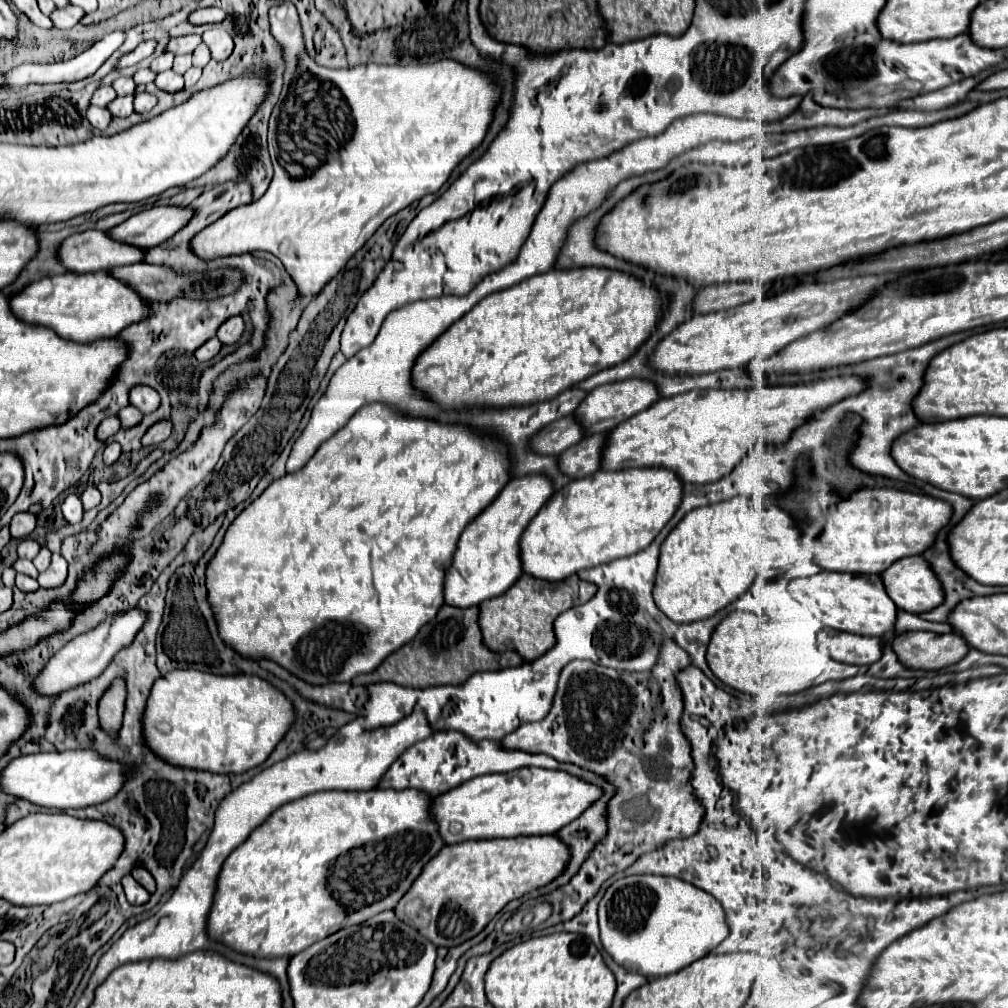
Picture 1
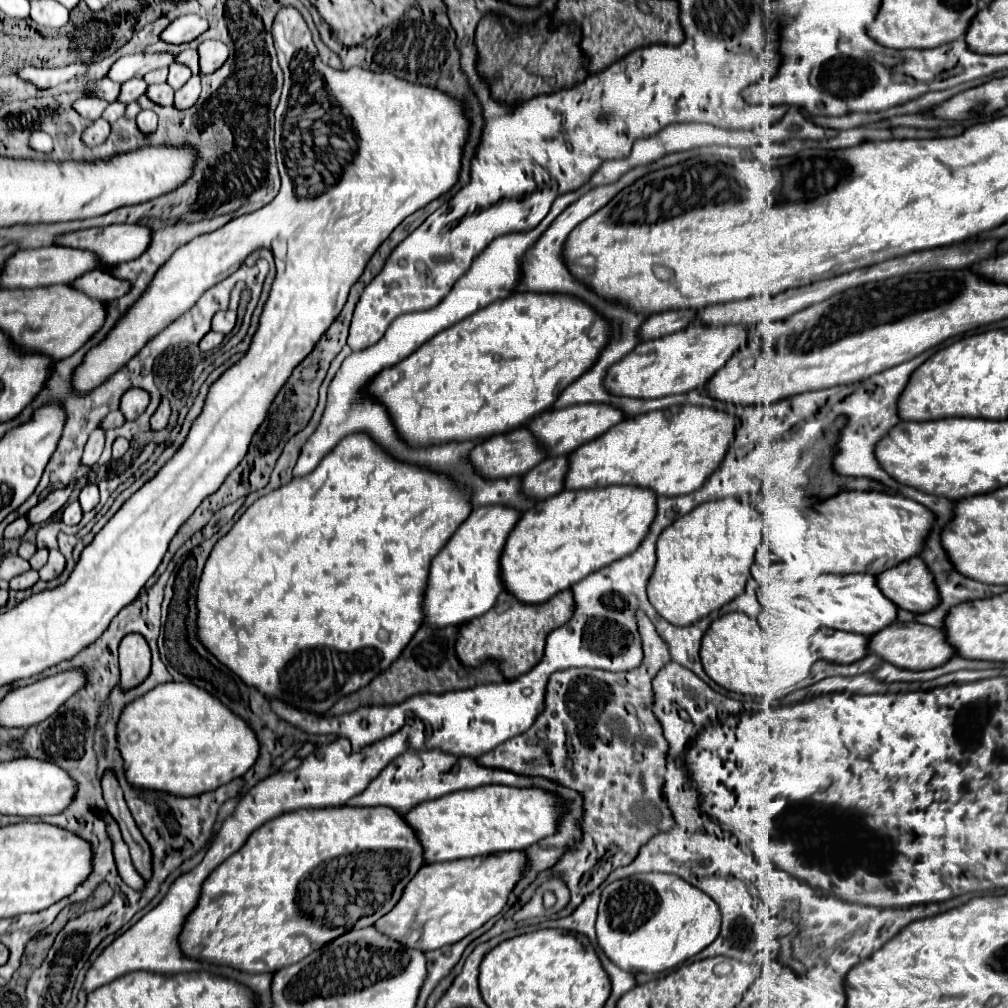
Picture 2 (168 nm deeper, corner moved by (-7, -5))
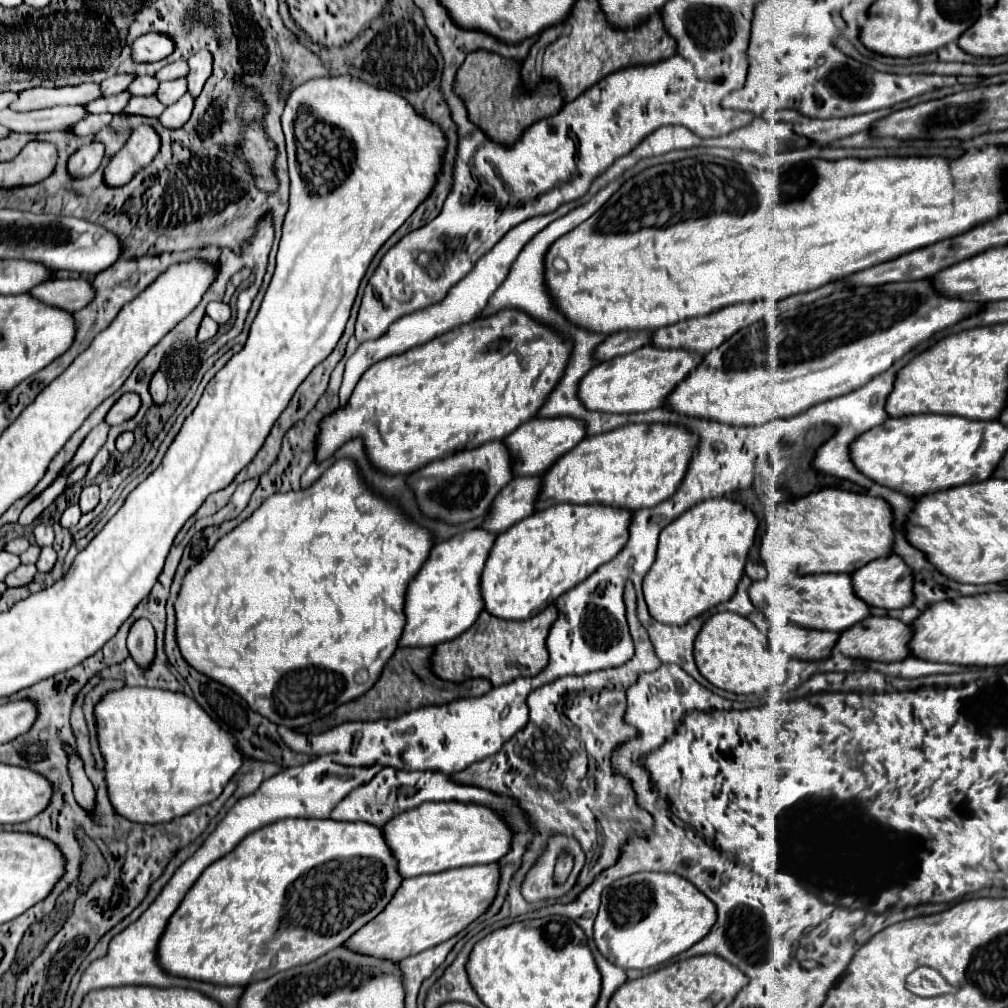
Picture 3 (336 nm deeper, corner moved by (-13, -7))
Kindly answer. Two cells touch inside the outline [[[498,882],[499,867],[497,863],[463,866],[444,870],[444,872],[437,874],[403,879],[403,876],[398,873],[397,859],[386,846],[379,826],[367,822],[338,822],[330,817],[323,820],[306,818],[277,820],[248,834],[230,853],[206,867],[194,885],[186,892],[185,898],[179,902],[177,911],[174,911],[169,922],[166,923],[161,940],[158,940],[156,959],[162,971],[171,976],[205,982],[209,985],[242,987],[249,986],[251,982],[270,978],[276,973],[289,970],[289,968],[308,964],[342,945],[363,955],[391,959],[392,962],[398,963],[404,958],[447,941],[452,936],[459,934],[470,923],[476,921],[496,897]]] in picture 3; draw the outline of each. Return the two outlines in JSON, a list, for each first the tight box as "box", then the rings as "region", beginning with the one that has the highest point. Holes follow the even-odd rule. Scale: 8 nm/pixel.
[{"box":[156,817,403,987],"region":[[[330,817],[323,820],[306,818],[277,820],[248,834],[230,853],[206,867],[194,885],[186,892],[185,898],[179,902],[177,911],[174,911],[169,922],[166,923],[161,940],[158,940],[156,959],[162,971],[171,976],[205,982],[209,985],[246,987],[251,982],[270,978],[276,973],[282,973],[295,966],[308,964],[330,950],[342,946],[344,942],[349,941],[352,934],[357,933],[357,930],[361,930],[362,926],[382,913],[402,882],[403,876],[398,873],[397,859],[386,846],[379,826],[367,822],[338,822]]]},{"box":[343,863,498,963],"region":[[[497,863],[463,866],[403,879],[382,913],[352,934],[343,946],[363,955],[398,963],[447,941],[476,921],[496,897],[498,882]]]}]

